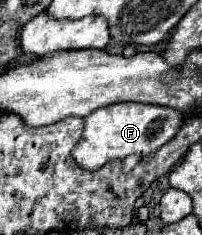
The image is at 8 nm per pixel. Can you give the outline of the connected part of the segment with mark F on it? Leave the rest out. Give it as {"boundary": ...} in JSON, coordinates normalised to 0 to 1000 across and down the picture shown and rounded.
{"boundary":[[[584,443],[515,451],[505,468],[465,468],[465,485],[416,502],[426,536],[396,604],[356,638],[366,681],[426,723],[485,723],[535,681],[624,672],[644,655],[723,664],[772,647],[792,621],[832,613],[891,553],[911,494],[881,468],[743,451],[743,443]]]}

